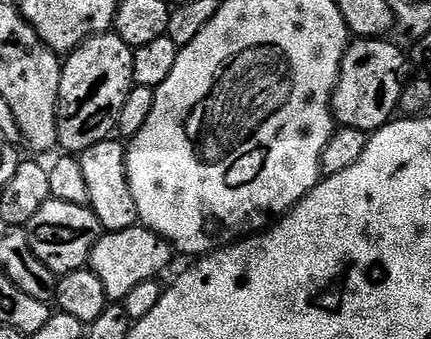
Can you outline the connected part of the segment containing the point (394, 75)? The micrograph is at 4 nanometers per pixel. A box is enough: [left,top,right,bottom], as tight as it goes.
[332,37,406,133]

